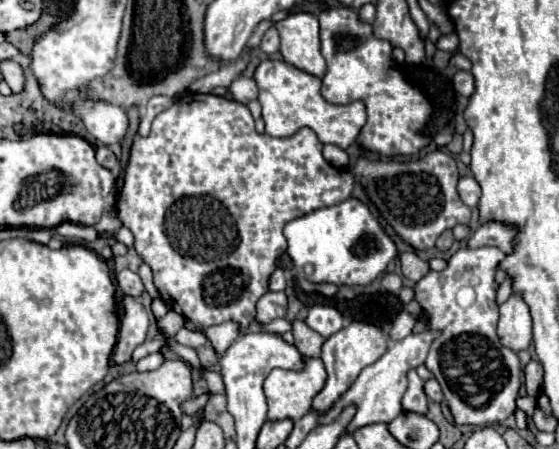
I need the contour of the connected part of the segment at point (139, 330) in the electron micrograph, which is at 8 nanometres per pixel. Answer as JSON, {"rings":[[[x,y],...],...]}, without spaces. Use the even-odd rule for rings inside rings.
{"rings":[[[124,297],[124,319],[120,323],[120,335],[114,349],[114,361],[126,363],[132,357],[132,351],[144,343],[148,333],[148,313],[142,303],[134,297]]]}

